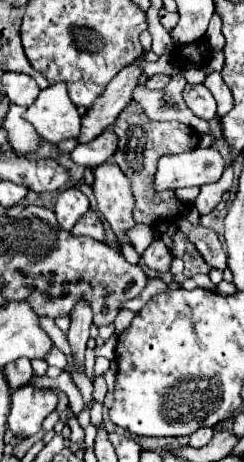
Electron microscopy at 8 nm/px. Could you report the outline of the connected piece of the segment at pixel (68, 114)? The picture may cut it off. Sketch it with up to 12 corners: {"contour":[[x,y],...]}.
{"contour":[[64,83],[42,89],[26,121],[52,145],[80,135]]}

